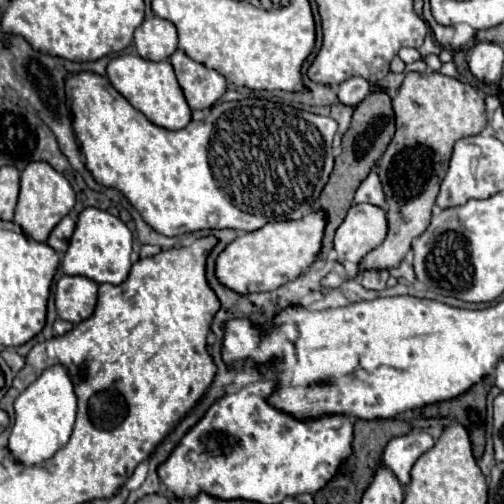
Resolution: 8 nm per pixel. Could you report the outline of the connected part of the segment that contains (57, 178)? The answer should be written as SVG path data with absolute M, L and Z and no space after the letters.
M30 162L22 172L20 198L14 212L14 222L38 242L46 242L52 228L74 208L74 190L70 182L56 172L48 162Z

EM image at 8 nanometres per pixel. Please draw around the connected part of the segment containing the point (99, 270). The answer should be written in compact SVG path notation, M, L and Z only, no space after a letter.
M84 208L76 218L76 228L70 238L68 250L62 254L62 270L70 276L86 276L98 284L120 284L130 272L132 232L128 226L100 208Z

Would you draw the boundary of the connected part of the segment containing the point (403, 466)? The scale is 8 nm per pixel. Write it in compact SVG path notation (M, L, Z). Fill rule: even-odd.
M410 432L406 436L392 438L386 448L382 462L394 472L398 482L406 488L410 484L410 470L414 462L434 446L434 440L428 432Z

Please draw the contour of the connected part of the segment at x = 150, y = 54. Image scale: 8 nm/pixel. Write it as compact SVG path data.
M154 16L134 32L134 46L144 60L168 60L178 48L178 30L170 20Z

